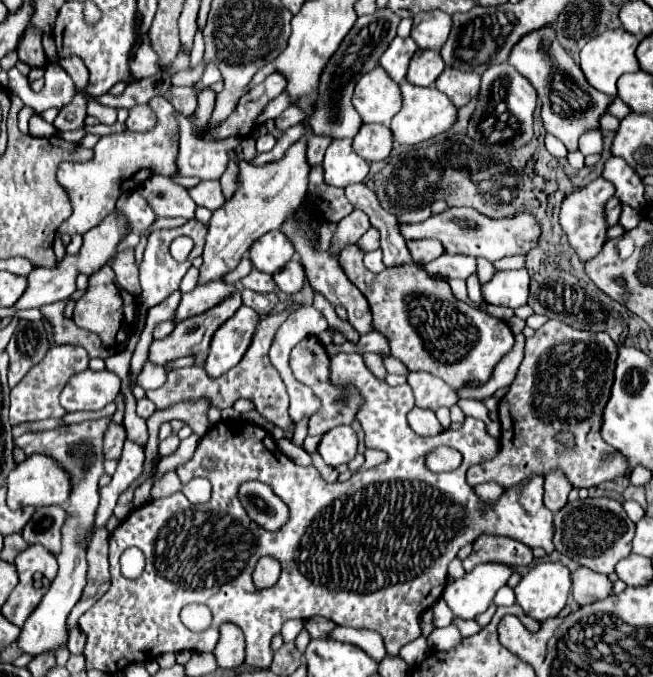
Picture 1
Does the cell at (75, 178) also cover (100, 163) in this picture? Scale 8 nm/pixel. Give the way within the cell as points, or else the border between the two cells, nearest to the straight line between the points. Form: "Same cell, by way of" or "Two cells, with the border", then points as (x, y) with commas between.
Same cell, by way of (87, 171)

